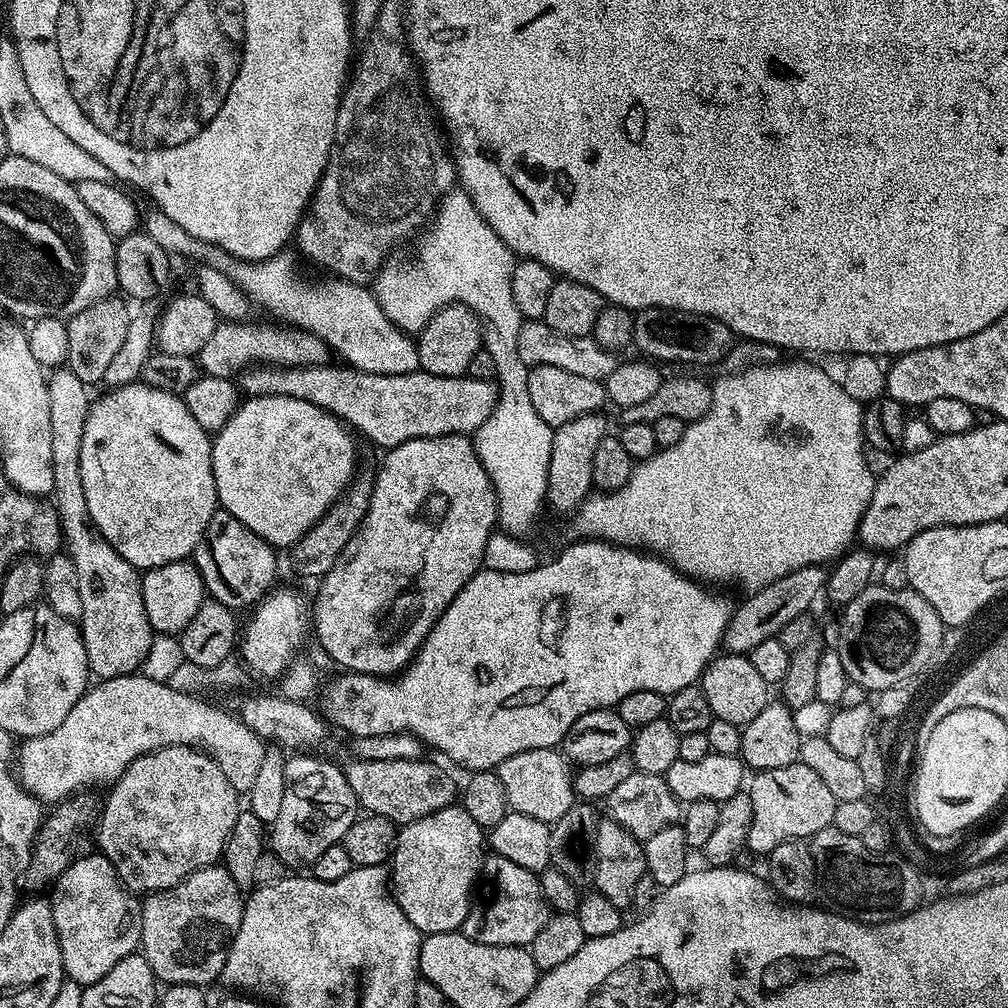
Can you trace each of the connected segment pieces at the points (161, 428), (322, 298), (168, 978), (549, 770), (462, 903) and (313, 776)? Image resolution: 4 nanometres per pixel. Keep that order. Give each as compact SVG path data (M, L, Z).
M143 382L124 385L121 388L113 388L104 392L101 400L93 399L88 409L86 427L82 433L82 486L86 490L86 507L90 509L90 518L94 518L94 526L118 550L126 562L130 562L138 570L161 568L170 562L188 560L195 553L198 542L206 530L206 522L218 511L216 499L216 483L214 482L214 470L212 469L212 440L209 433L194 422L194 414L185 406L183 399L175 392L158 390Z
M150 208L145 218L142 218L142 230L154 242L166 250L170 256L176 254L184 258L194 260L202 258L201 263L207 267L218 270L219 273L226 274L236 285L248 296L253 305L259 309L264 308L272 315L287 320L291 327L314 334L336 355L340 354L349 367L354 367L360 372L372 374L406 374L419 369L420 355L417 352L417 343L411 335L401 331L382 312L378 306L373 291L368 291L365 285L357 281L341 280L339 278L328 278L328 281L320 283L318 286L303 282L294 270L295 255L288 250L276 252L271 258L266 260L240 260L234 258L228 251L222 250L216 244L208 243L205 240L194 238L192 234L187 234L182 226L178 226L172 218L157 208Z
M222 866L199 868L173 888L143 897L140 906L140 948L157 981L211 985L224 975L228 947L242 922L245 897Z
M539 748L514 754L494 771L498 778L502 778L509 809L518 814L527 814L529 818L538 818L538 822L543 824L556 824L558 818L562 818L562 814L566 814L566 810L577 803L573 769L556 748Z
M449 806L403 825L397 831L396 849L392 851L390 861L390 887L396 897L396 905L410 922L414 922L421 934L463 929L464 919L474 899L474 889L482 876L485 855L485 829L480 828L470 814L466 814L463 806Z
M300 768L294 772L294 783L286 790L282 797L282 811L270 826L270 848L282 858L289 869L304 870L315 862L329 846L341 843L350 830L350 826L358 815L358 805L350 786L346 782L343 771L336 768Z

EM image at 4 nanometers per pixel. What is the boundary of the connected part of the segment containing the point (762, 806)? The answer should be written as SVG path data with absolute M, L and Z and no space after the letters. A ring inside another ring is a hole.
M797 762L778 766L778 770L756 772L753 777L752 785L750 780L746 788L750 803L754 805L754 822L746 845L750 851L767 854L774 846L782 846L782 842L811 838L818 830L831 825L836 799L810 766Z

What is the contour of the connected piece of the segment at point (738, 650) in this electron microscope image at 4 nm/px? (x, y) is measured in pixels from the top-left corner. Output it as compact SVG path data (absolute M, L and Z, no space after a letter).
M819 564L806 566L802 570L794 570L774 582L770 586L745 595L744 601L732 613L732 620L724 631L722 648L725 653L742 656L754 650L766 638L777 638L786 622L798 618L798 614L809 611L816 599L821 599L828 583L828 572Z

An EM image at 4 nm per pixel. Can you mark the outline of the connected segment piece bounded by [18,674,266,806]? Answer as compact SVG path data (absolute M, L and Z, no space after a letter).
M143 674L119 676L93 683L83 698L76 703L74 710L66 714L66 722L50 734L27 737L18 748L18 779L30 795L48 806L55 806L61 800L79 793L81 790L92 790L95 784L111 786L139 756L166 746L190 746L211 756L214 762L226 774L230 786L237 794L246 794L258 770L262 767L262 754L265 741L240 721L239 715L223 712L191 692L180 693L166 682L154 682Z

